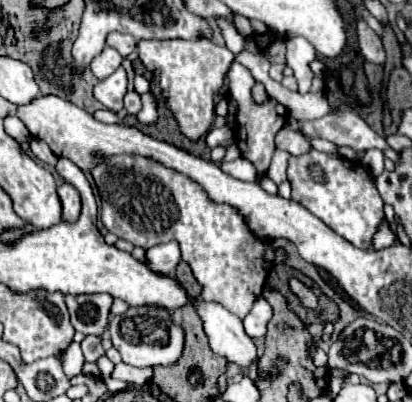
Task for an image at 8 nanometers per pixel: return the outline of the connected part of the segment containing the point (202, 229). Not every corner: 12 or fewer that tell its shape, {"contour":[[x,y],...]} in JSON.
{"contour":[[146,157],[92,169],[110,233],[178,241],[240,319],[272,263],[230,205]]}

